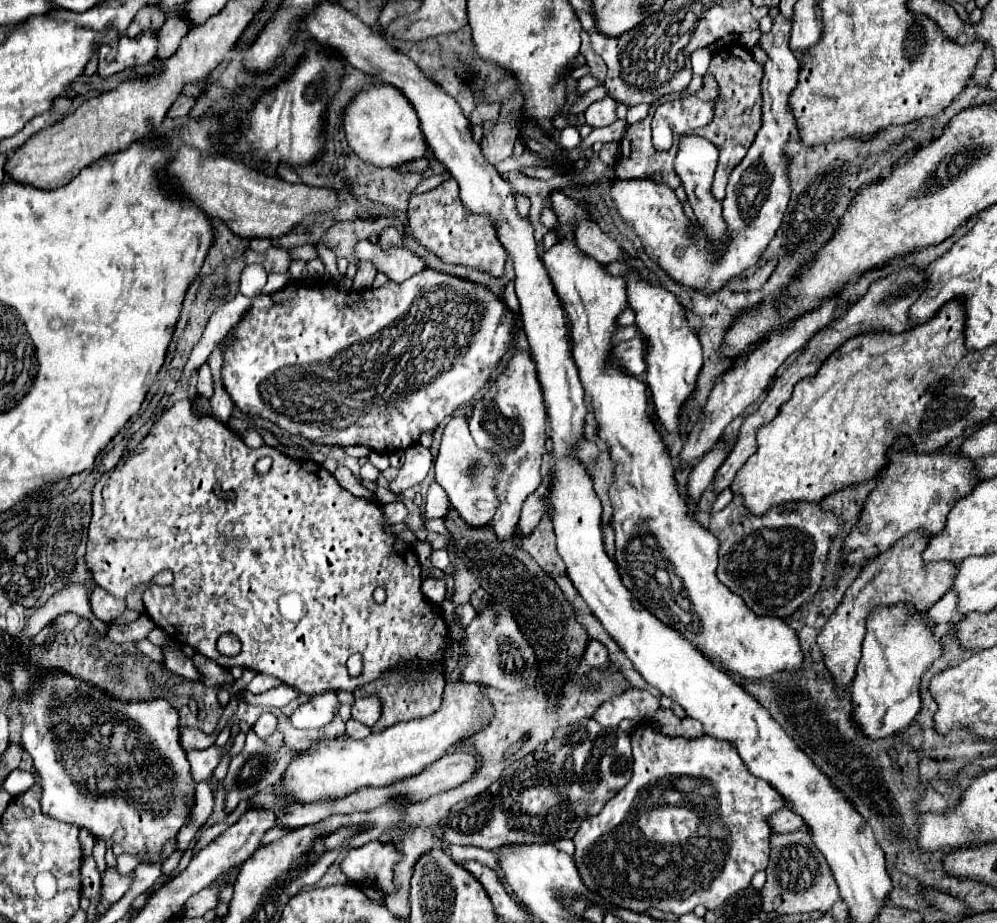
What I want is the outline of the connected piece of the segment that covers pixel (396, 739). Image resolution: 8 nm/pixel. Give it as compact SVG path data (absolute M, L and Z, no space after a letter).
M449 682L439 712L427 718L389 726L383 732L369 734L365 740L343 736L313 744L289 766L281 782L283 792L299 802L323 802L343 798L361 786L389 786L405 776L419 774L423 768L449 754L449 750L457 748L465 736L487 724L491 716L493 706L481 694L479 684Z

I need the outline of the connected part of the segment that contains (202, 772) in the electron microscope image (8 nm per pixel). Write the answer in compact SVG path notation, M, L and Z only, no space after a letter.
M213 744L213 746L205 748L205 750L189 752L187 760L191 764L191 778L193 778L193 782L199 784L199 782L207 780L213 774L213 770L217 768L217 764L221 762L221 756L225 752L227 752L227 748L225 746L217 746L217 744Z

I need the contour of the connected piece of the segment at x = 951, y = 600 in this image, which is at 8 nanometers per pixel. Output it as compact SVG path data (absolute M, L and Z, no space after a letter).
M947 592L937 604L929 608L929 622L935 626L955 622L955 606L957 606L955 592Z

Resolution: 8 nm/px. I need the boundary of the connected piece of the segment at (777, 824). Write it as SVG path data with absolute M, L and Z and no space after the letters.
M781 808L781 812L775 812L775 816L769 818L769 826L773 828L773 832L795 832L805 828L801 816L793 814L789 808Z

